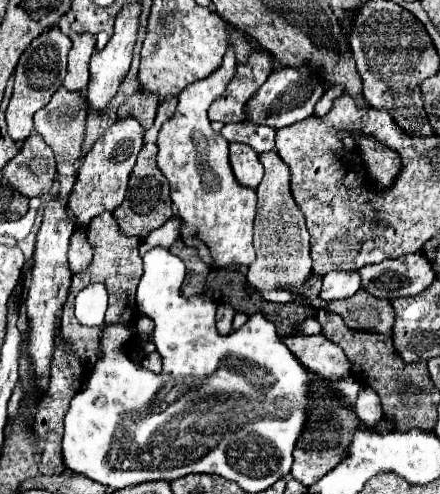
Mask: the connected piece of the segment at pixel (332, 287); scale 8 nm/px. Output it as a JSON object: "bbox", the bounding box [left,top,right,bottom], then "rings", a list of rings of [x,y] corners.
{"bbox":[320,270,362,300],"rings":[[[356,270],[330,272],[324,276],[320,298],[322,300],[336,300],[336,298],[354,296],[360,290],[360,284],[362,284],[362,278],[360,278],[360,272],[356,272]]]}

